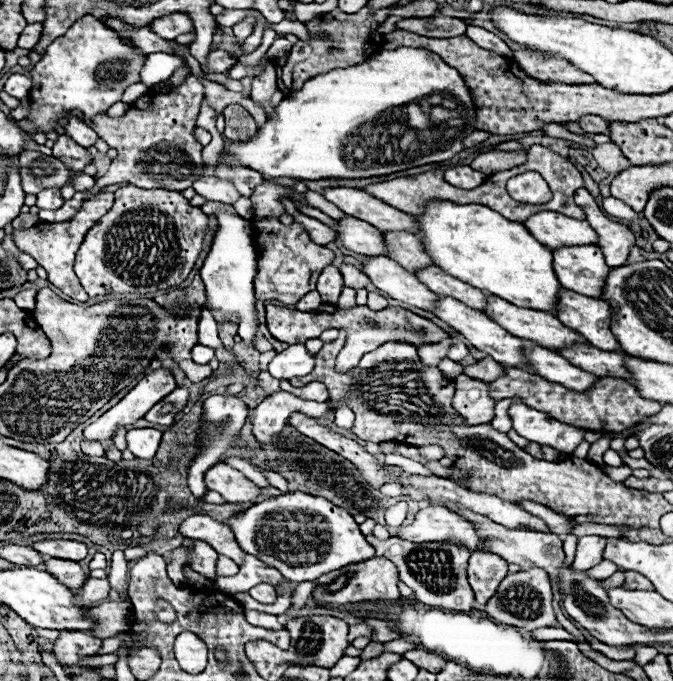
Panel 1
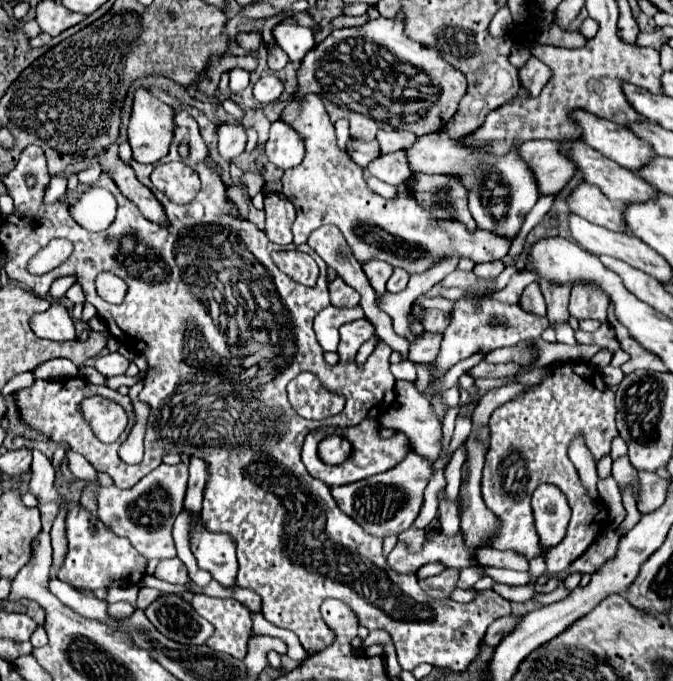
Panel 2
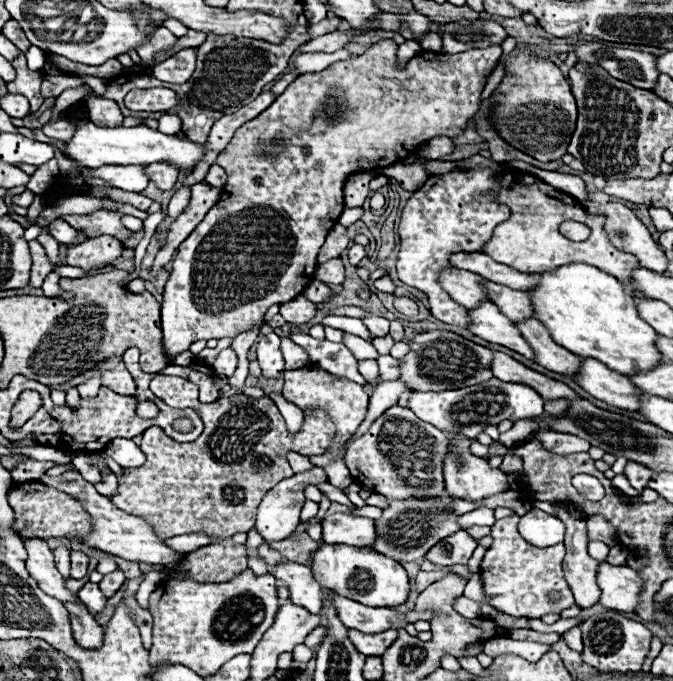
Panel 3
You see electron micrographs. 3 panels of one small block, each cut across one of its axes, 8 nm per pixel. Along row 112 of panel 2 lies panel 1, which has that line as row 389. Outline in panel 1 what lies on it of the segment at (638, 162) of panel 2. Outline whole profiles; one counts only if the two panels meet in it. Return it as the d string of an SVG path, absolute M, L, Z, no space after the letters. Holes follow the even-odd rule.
M526 342L524 356L532 362L532 368L542 378L546 378L550 382L558 382L570 390L586 392L586 390L594 388L594 384L598 382L598 376L584 372L582 368L574 366L572 362L568 362L558 352L542 350L542 346L536 346L534 342Z

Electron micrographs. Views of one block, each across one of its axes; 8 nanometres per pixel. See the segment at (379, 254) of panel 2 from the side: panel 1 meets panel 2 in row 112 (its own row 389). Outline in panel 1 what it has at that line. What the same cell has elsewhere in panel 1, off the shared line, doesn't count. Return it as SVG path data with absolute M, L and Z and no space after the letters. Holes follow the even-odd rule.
M280 380L280 388L286 392L292 392L294 396L298 396L302 400L326 400L328 398L328 390L322 382L310 382L302 388L296 388L288 380Z

